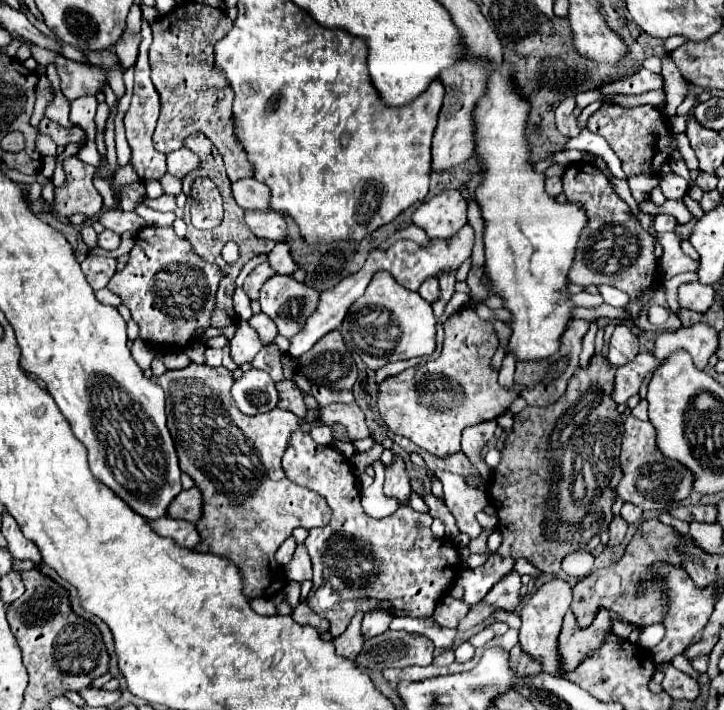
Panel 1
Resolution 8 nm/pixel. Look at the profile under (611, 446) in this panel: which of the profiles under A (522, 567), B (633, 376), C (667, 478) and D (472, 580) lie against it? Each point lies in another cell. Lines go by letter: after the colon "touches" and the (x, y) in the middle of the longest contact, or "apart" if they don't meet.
A: touches (530, 563)
B: touches (612, 387)
C: touches (618, 457)
D: touches (504, 556)

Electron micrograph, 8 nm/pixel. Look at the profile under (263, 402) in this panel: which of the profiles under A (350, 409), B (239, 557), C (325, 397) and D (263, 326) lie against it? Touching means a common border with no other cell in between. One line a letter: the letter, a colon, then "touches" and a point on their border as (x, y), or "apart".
A: apart
B: touches (240, 410)
C: apart
D: apart

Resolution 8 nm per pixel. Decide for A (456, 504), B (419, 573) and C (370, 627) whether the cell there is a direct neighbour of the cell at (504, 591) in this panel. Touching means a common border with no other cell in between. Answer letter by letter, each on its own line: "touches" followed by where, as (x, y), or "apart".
A: apart
B: apart
C: apart

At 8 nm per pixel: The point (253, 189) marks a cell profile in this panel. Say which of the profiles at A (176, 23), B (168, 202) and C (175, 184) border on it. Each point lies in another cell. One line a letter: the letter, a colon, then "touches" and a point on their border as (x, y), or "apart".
A: touches (242, 178)
B: apart
C: apart

